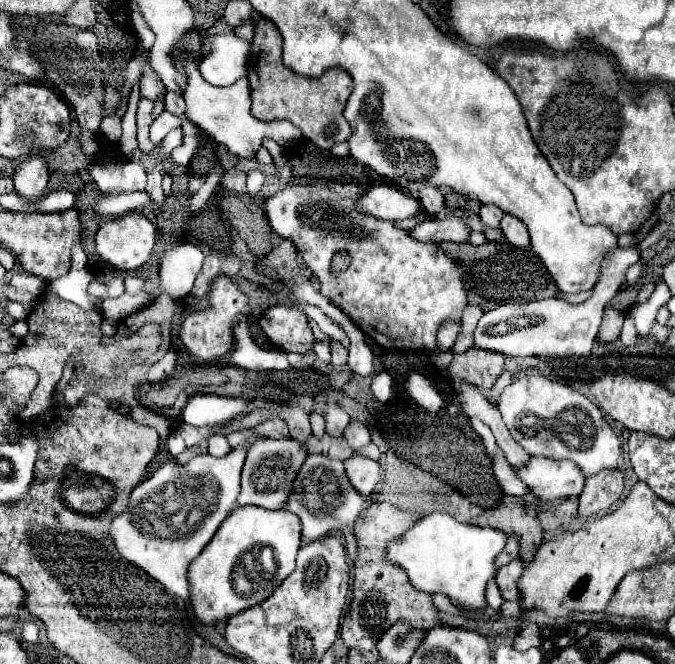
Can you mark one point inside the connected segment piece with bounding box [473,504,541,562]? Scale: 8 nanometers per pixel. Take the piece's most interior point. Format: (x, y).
(509, 518)

